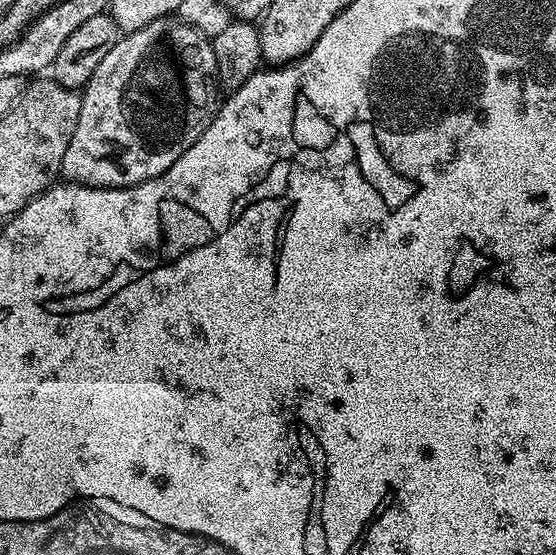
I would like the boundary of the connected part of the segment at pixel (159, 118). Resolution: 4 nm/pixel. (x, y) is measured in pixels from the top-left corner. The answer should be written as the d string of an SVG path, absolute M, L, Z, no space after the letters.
M166 16L157 22L149 22L149 26L141 26L141 30L120 35L113 50L109 50L109 54L101 58L97 70L93 70L89 82L82 89L81 114L77 114L77 130L73 130L73 138L69 138L69 150L65 150L61 169L62 179L73 184L86 184L88 188L133 188L141 182L157 178L162 172L169 170L169 166L173 166L173 162L177 162L177 158L181 158L181 154L185 154L185 150L189 150L189 146L193 146L193 142L197 142L201 134L205 134L220 103L217 58L213 54L213 46L208 36L175 16Z

